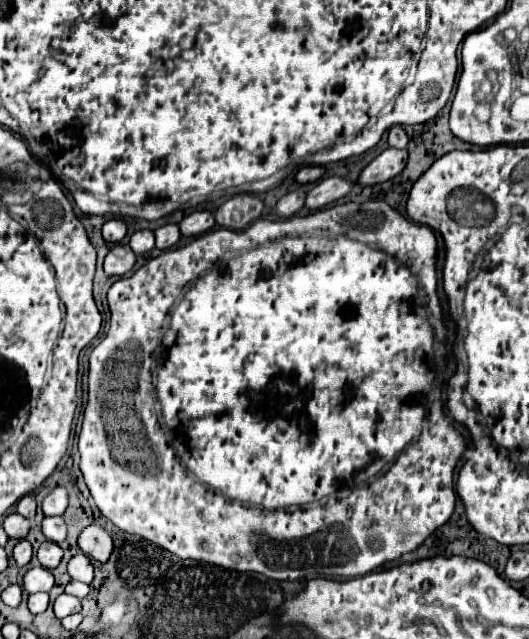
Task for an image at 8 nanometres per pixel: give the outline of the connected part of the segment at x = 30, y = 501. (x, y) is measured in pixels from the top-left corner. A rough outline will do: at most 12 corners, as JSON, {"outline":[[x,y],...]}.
{"outline":[[32,495],[18,501],[16,511],[26,519],[36,515],[36,501]]}

